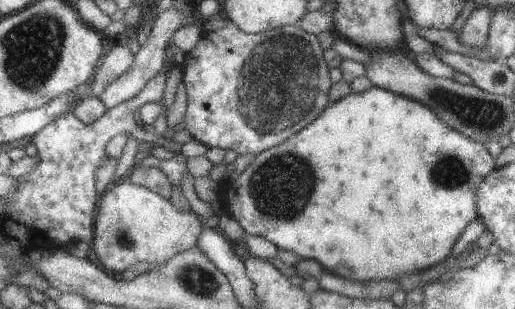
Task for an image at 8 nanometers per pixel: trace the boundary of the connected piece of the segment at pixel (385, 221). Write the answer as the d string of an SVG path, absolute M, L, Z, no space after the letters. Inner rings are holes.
M371 86L369 89L345 97L325 106L325 109L293 137L288 137L276 146L271 146L255 154L251 163L233 181L235 197L229 205L229 217L233 218L245 233L265 238L278 250L291 251L306 260L315 260L320 263L323 271L349 278L356 282L370 280L395 280L405 273L417 273L427 269L439 261L448 261L453 243L465 229L469 221L477 218L475 205L475 190L482 179L494 168L491 157L483 144L477 143L461 132L445 125L440 118L426 105L418 101L391 93L390 91Z

